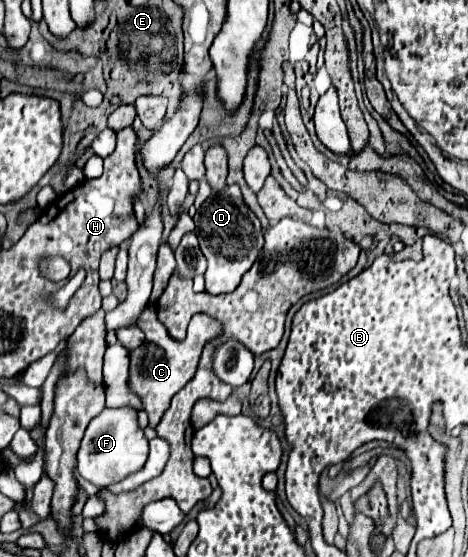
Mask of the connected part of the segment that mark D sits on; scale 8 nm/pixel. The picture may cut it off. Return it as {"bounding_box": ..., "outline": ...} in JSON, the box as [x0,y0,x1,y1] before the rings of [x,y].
{"bounding_box":[194,184,264,294],"outline":[[[232,184],[220,192],[212,192],[212,196],[196,212],[194,222],[196,222],[196,236],[200,242],[200,250],[208,260],[208,270],[204,274],[206,292],[208,294],[228,294],[228,292],[236,290],[244,272],[250,270],[250,266],[254,264],[254,260],[258,258],[258,254],[264,246],[260,220],[244,204],[240,186]]]}

